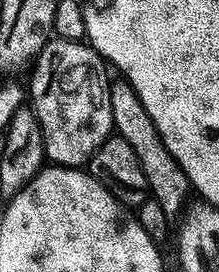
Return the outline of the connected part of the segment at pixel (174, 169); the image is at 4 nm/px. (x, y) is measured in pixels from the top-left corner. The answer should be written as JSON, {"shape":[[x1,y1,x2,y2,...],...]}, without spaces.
{"shape":[[128,80,120,81,109,86,113,129,123,140,127,140,127,144,131,144,135,156,139,156,139,164,143,168,143,176,147,176,151,197,160,204,165,214,174,215,175,210,182,209,181,201,191,192,189,177,181,171,175,156,167,152,167,144,163,144,151,116,147,116,147,108,143,108,143,100,139,100,135,88]]}

